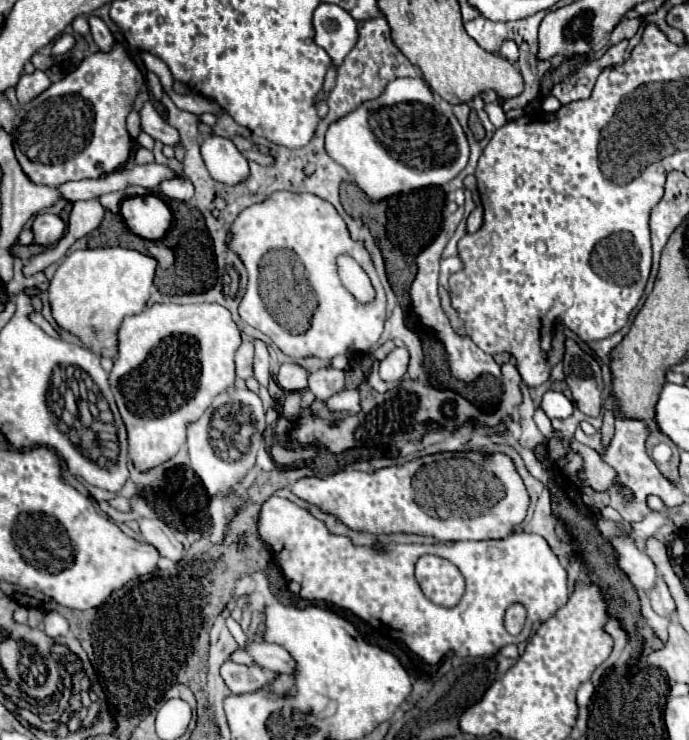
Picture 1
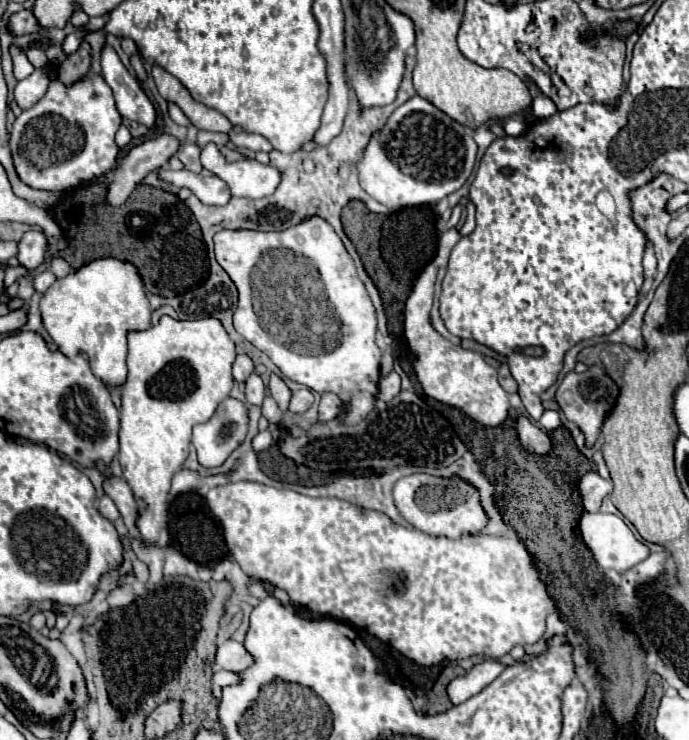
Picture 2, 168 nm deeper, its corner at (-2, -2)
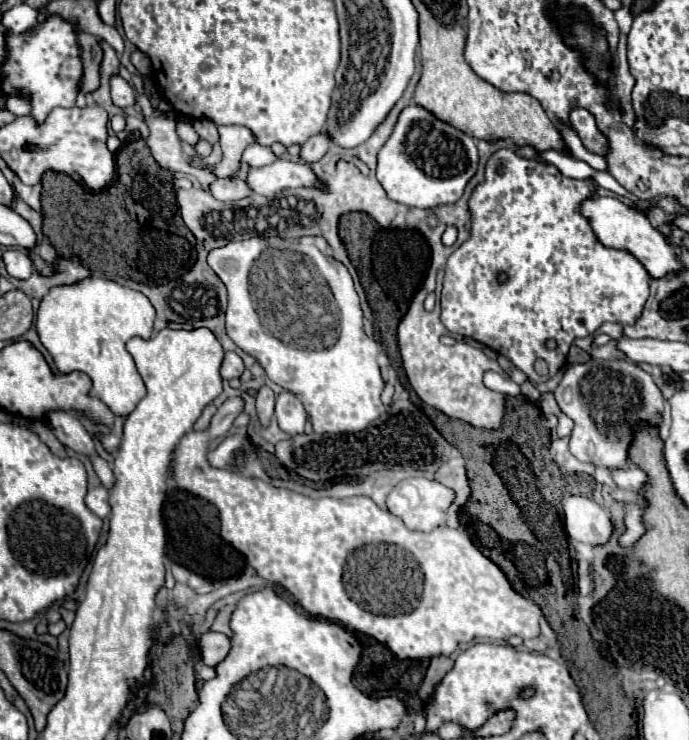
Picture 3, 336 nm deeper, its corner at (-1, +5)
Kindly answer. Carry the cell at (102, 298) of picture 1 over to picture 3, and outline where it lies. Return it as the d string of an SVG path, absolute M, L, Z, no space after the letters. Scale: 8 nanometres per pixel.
M89 275L71 285L51 287L47 295L41 299L35 327L41 343L51 353L53 363L61 373L69 373L69 371L87 373L93 381L93 389L91 389L93 395L99 397L115 415L129 415L137 407L137 403L145 397L145 385L133 363L133 357L125 349L125 343L135 335L149 339L153 335L153 319L155 319L155 309L143 293L113 283L107 277Z

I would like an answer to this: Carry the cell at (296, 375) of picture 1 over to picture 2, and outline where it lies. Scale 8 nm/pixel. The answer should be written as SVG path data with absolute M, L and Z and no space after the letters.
M270 376L268 388L270 388L270 396L276 400L280 412L286 412L288 400L290 400L290 390L288 390L286 382L284 382L280 376Z

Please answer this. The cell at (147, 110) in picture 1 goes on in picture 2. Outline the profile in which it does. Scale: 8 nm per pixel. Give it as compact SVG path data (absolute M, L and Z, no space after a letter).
M104 46L102 50L102 76L112 88L118 112L124 118L146 124L150 128L156 120L156 110L144 90L138 86L136 78L130 76L130 72L122 66L118 54L110 46Z

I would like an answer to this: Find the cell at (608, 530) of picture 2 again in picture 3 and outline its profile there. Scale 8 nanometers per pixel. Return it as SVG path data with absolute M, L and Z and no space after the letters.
M573 495L563 503L565 527L571 539L587 543L591 547L605 545L613 533L613 521L609 511L597 505L589 497Z

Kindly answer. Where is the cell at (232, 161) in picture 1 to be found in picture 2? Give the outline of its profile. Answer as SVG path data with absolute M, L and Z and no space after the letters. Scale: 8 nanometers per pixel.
M206 144L202 148L200 162L222 178L236 198L266 198L274 194L282 180L282 172L270 164L260 164L256 160L238 160L228 164L214 144Z

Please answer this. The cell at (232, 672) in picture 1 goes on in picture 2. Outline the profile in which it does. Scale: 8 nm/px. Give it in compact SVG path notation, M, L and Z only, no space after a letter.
M218 670L218 672L212 674L212 684L214 684L214 686L224 688L224 686L232 686L234 682L238 682L238 674L234 674L234 672Z

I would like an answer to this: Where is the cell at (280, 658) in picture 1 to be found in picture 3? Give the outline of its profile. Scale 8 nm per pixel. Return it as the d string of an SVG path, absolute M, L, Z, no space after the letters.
M209 631L209 633L203 633L197 641L201 645L201 661L205 665L215 667L225 659L225 655L229 655L231 643L229 643L229 637L223 633Z

